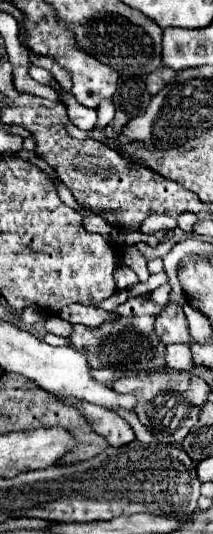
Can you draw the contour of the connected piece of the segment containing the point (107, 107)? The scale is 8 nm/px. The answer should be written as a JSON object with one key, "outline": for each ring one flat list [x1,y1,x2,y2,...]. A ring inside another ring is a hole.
{"outline":[[103,101,103,103,101,103,101,107,97,109,97,113,99,113,99,119,97,119,95,129,105,129,105,127,111,123,113,115,115,115,113,103,111,103,111,101]]}

